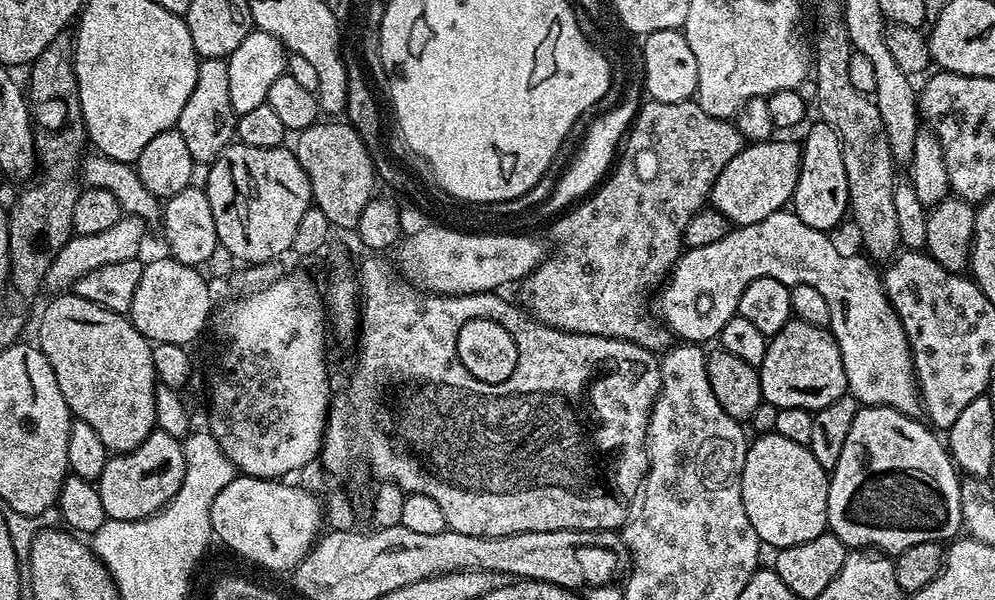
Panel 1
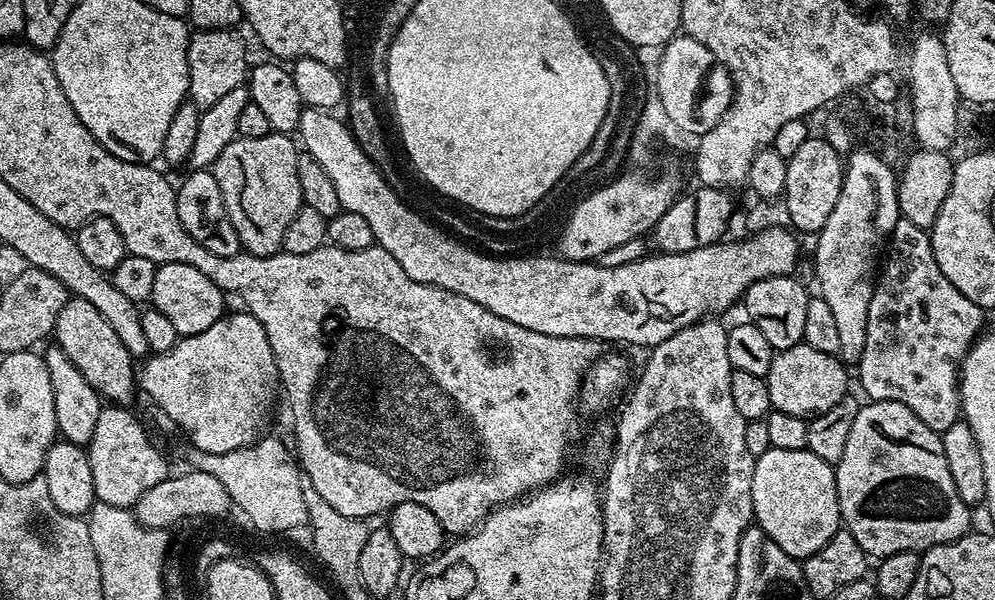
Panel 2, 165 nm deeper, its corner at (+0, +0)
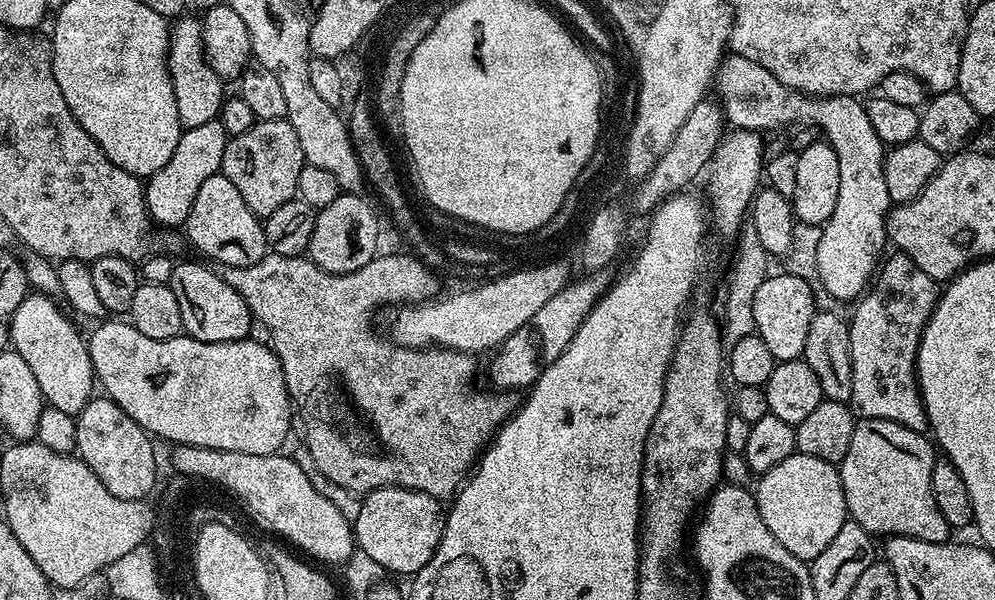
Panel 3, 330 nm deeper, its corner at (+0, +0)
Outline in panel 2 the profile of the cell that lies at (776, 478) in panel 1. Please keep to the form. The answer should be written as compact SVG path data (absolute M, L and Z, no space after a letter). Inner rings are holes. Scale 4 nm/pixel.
M770 447L765 453L755 457L756 465L752 475L752 515L755 523L786 554L790 554L794 559L803 561L810 554L822 550L830 538L834 538L836 532L841 531L842 521L840 518L840 503L836 493L836 469L831 464L822 462L818 454L802 450L778 450Z

